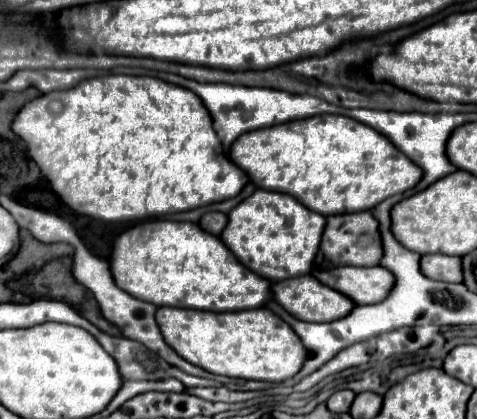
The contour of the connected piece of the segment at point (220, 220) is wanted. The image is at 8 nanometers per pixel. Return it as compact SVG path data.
M206 212L200 220L200 226L206 232L212 232L214 236L220 236L220 232L226 228L228 224L228 216L224 212Z

